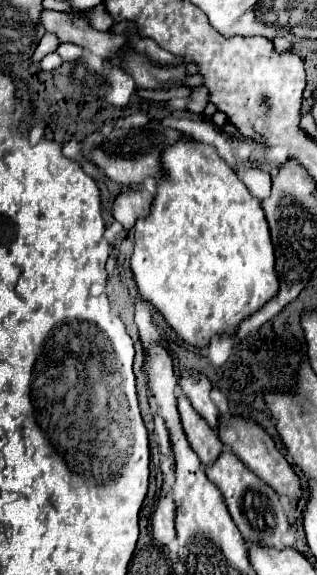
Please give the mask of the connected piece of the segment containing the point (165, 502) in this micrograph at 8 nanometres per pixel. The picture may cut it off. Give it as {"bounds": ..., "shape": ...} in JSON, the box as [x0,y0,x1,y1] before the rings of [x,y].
{"bounds":[152,495,176,545],"shape":[[[170,495],[160,497],[156,511],[152,515],[152,535],[156,539],[156,543],[160,545],[168,545],[176,539],[176,531],[174,531],[174,501]]]}

